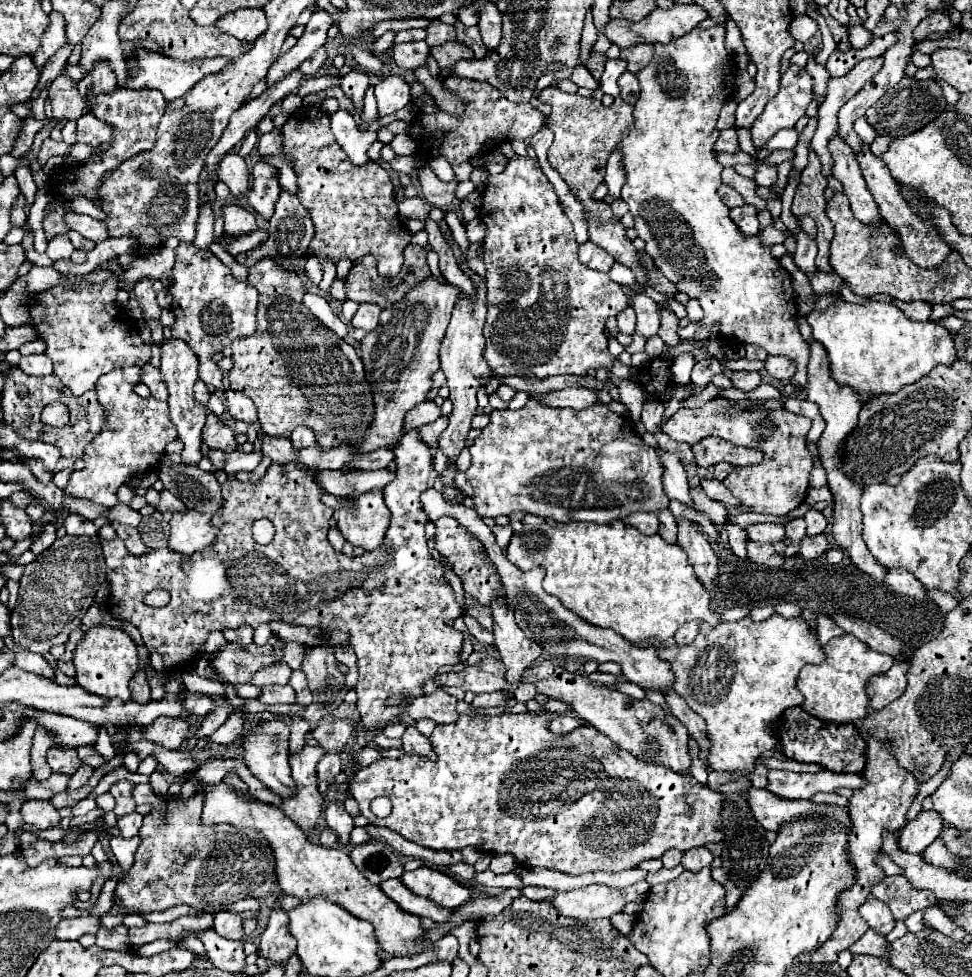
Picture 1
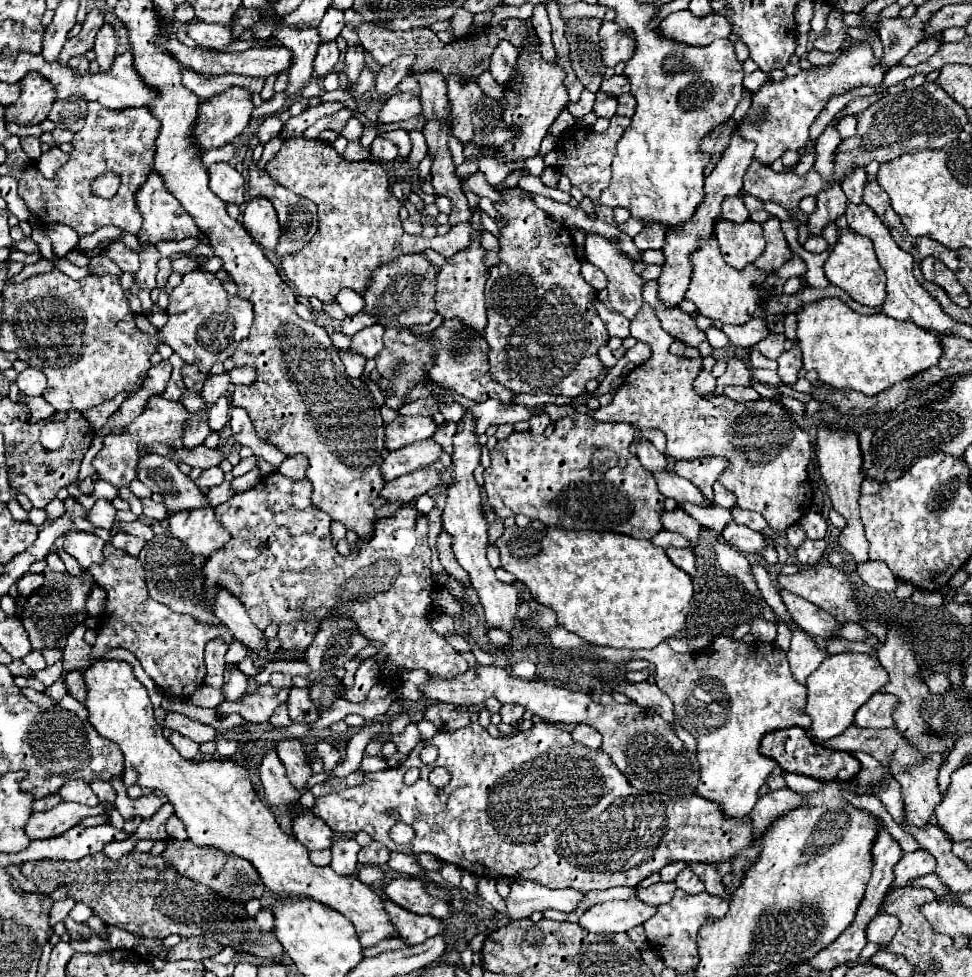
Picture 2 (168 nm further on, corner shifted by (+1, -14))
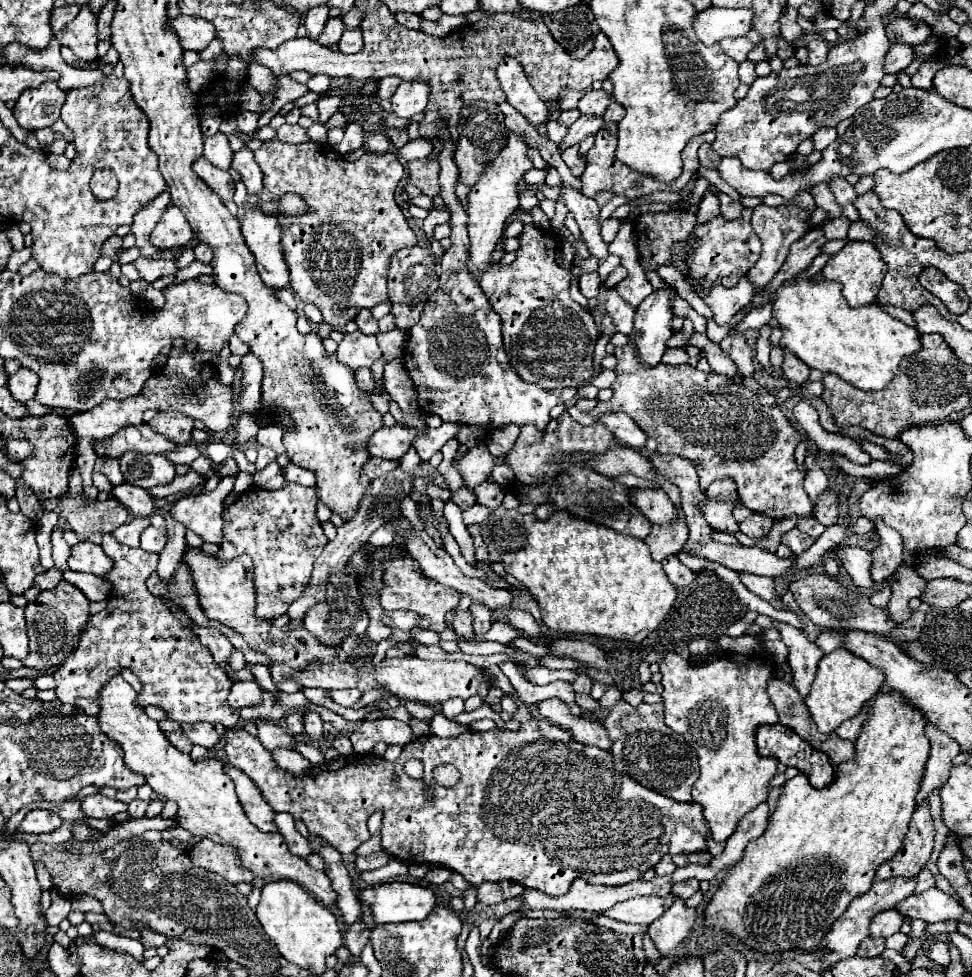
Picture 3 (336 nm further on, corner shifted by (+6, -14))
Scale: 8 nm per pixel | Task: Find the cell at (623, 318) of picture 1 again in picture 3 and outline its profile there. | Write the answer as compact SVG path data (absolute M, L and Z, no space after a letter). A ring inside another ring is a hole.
M616 290L606 292L606 312L614 318L618 332L622 332L622 334L632 332L632 322L634 322L636 310Z

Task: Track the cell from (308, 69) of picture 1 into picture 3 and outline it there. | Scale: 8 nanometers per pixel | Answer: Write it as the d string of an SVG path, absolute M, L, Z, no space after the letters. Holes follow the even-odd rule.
M330 18L330 20L326 22L326 26L324 26L318 42L324 44L324 46L332 46L332 44L336 44L336 42L340 40L342 32L344 32L344 22L342 22L342 18Z

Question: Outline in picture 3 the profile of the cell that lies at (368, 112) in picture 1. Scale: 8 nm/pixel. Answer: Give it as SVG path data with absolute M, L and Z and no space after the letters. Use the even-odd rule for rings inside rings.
M414 138L406 146L402 146L398 152L408 162L410 160L424 160L434 152L434 144L430 140L424 140L424 138Z

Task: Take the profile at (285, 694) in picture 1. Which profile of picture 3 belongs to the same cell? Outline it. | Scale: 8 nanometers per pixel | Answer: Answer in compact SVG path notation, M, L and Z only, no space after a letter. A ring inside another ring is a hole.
M234 682L230 694L228 694L228 702L232 708L240 710L244 706L254 706L262 702L262 690L256 682Z

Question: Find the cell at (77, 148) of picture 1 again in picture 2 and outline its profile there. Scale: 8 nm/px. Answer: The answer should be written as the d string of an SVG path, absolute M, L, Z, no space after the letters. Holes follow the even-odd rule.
M51 148L49 152L41 154L41 158L37 160L37 170L39 170L45 178L53 178L67 160L69 160L69 154L61 152L59 148Z

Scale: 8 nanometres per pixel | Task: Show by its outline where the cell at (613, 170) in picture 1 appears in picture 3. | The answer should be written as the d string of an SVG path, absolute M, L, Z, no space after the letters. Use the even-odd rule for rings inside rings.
M616 218L604 220L604 222L600 224L600 236L602 236L602 240L604 240L606 244L610 244L610 242L614 240L614 236L618 234L618 228L620 228L620 220L616 220Z

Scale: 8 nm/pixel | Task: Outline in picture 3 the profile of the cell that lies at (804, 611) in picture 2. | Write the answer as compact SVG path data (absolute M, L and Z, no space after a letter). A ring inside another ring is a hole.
M740 572L740 582L750 590L754 592L756 596L760 596L762 600L768 600L774 608L778 610L786 610L782 600L776 598L776 590L774 590L774 582L772 578L766 578L766 576L756 576L756 574L748 574L748 572Z

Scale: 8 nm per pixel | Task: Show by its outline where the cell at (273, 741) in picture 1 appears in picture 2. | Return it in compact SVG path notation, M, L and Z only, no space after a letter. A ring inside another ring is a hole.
M299 802L289 808L293 818L293 834L307 850L321 850L331 848L331 828L319 820L311 810L303 808Z

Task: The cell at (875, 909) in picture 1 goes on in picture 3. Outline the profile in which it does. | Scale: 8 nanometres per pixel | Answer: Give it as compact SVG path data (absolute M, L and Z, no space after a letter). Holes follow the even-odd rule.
M886 910L874 916L872 926L870 926L870 936L880 936L880 938L888 938L896 932L900 932L904 916L896 910Z

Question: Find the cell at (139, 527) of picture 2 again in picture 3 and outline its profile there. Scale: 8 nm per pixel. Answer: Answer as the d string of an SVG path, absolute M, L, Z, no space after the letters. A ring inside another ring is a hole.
M148 526L144 530L144 536L142 536L142 548L148 550L148 552L160 552L164 548L168 540L168 530L166 528L154 528L154 526Z

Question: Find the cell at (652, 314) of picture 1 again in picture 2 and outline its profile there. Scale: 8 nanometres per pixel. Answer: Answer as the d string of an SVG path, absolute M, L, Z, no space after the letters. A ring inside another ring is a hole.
M597 234L587 236L585 258L607 274L607 290L613 310L629 320L635 320L643 306L641 284L645 280L633 272L633 262Z

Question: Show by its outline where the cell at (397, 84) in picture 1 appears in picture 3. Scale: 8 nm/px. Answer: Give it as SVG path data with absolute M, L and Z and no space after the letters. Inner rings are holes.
M404 80L392 96L392 112L400 118L410 118L426 110L430 96L430 86L420 80Z

